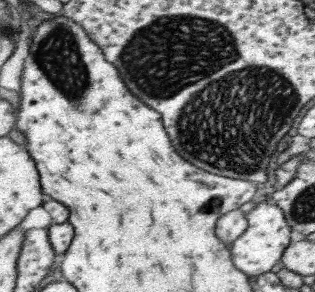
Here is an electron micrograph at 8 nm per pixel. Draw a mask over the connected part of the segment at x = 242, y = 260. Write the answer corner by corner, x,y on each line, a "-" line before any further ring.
271,202
257,204
251,212
247,212
247,230
231,244
231,258
233,266
247,276
261,276
267,274
277,260
281,260
283,250
287,250
289,242
289,224
285,222
283,210

